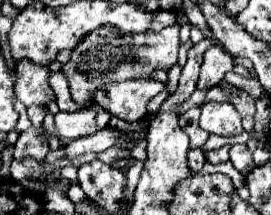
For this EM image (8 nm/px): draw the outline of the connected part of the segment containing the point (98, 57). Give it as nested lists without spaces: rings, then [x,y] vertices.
[[[180,24],[166,26],[160,32],[144,32],[134,36],[122,36],[112,28],[102,28],[94,32],[94,36],[86,36],[82,44],[72,52],[68,64],[64,64],[64,76],[70,84],[70,94],[76,104],[90,102],[94,88],[110,80],[132,80],[134,76],[152,76],[154,68],[172,68],[178,62],[180,48]]]

